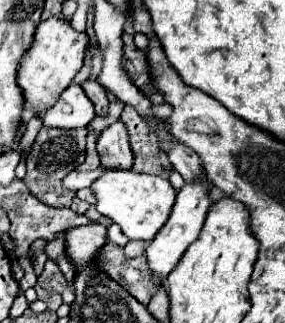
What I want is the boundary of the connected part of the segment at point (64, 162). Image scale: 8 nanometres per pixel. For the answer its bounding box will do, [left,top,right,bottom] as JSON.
[25,128,85,208]

